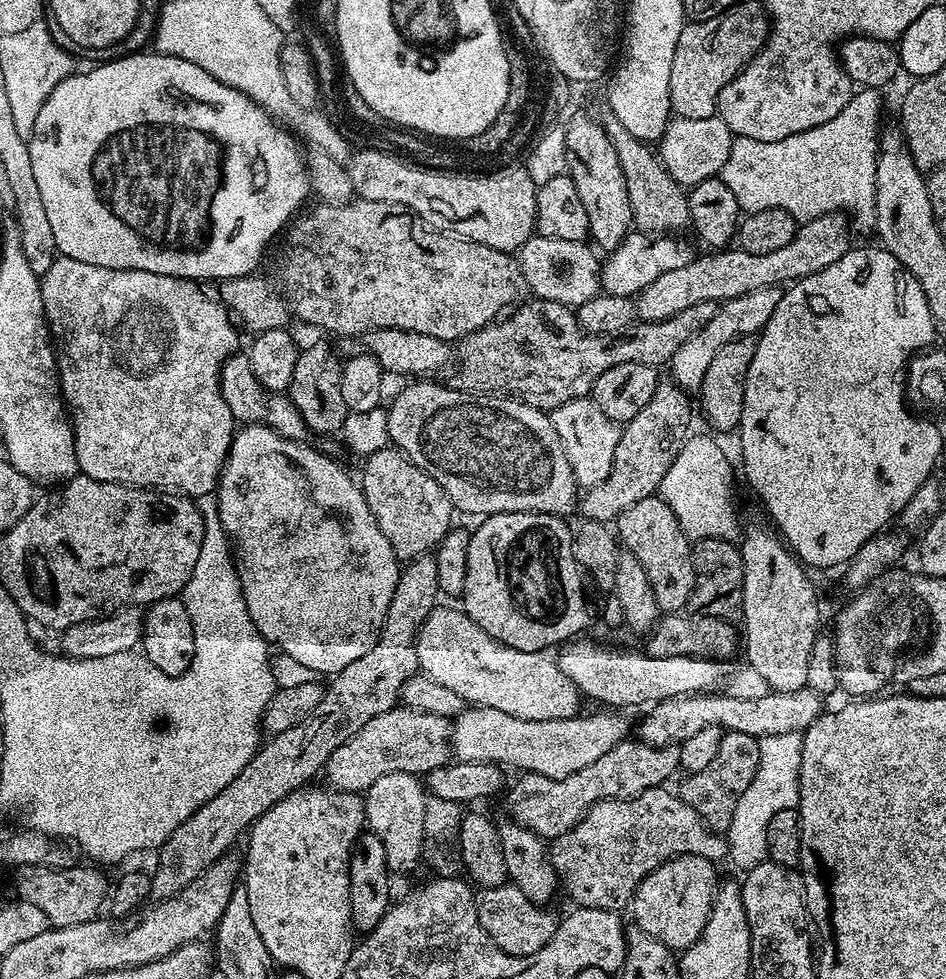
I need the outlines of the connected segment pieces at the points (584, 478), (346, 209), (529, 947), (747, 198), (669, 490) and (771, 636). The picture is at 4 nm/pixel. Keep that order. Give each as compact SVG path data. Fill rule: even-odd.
M579 396L576 400L551 409L550 415L577 485L587 490L598 486L598 482L606 482L606 474L610 474L610 466L614 462L614 450L618 450L621 425L606 418L606 414L602 414L602 410L598 410L596 403L588 396Z
M361 199L346 204L316 202L313 208L311 206L305 207L303 211L289 220L288 227L284 229L279 244L280 280L278 279L278 284L282 289L284 299L288 302L291 315L295 319L297 316L298 319L313 324L316 328L325 328L326 331L333 332L336 336L361 335L360 337L363 337L369 332L377 332L380 328L397 328L398 330L410 330L418 334L430 334L436 336L439 340L459 342L465 336L469 336L471 332L476 332L479 328L484 328L487 324L493 323L501 313L511 309L521 299L519 296L526 292L520 261L513 253L494 250L490 246L482 246L473 240L465 240L462 236L433 230L425 224L422 217L411 212L406 206L398 206L394 202Z
M510 882L493 888L480 888L476 892L476 913L482 930L486 930L488 939L492 943L497 944L500 949L511 956L533 956L538 954L538 950L542 950L542 946L546 946L550 942L550 938L554 938L558 916L555 916L551 912L552 910L551 907L530 902L530 898L526 898L526 894L522 894L522 890L518 890L518 886L514 886Z
M874 88L853 91L850 102L830 122L802 130L802 134L790 134L778 142L758 142L754 138L735 137L730 158L719 177L730 186L734 198L738 198L741 213L781 208L797 220L813 220L831 212L850 214L851 223L860 232L871 233L876 226L876 155L880 153L882 126L880 126L880 96Z
M689 435L682 450L678 450L678 458L674 458L674 466L666 470L666 478L662 478L660 483L659 495L670 506L670 510L674 510L674 518L678 518L678 526L682 526L689 541L718 538L736 542L741 539L740 516L736 513L736 500L732 497L732 464L727 454L720 449L718 441L708 436Z
M752 528L749 532L747 529L738 544L744 571L742 652L748 655L747 667L758 670L771 691L793 692L806 685L810 646L814 646L821 631L820 604L805 565L768 528Z

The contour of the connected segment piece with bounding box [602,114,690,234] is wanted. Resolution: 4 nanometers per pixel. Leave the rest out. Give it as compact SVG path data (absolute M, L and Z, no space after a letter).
M608 114L603 117L602 123L604 133L610 138L614 152L618 154L618 164L622 166L622 174L626 178L626 194L630 194L635 227L649 234L676 234L681 231L679 228L687 229L690 224L690 210L684 185L679 184L665 170L659 155L653 149L651 152L648 149L651 147L645 141L634 138L634 134L630 134L630 130L626 130L626 126L618 122L618 118Z

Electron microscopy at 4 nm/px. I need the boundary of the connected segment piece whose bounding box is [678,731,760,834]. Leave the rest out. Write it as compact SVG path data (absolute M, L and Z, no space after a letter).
M725 731L714 762L710 762L706 770L693 772L683 777L684 785L678 788L680 799L685 800L701 816L704 825L712 831L727 833L730 818L734 818L734 806L738 806L738 798L746 794L746 786L750 786L756 773L759 745L759 739L750 734Z

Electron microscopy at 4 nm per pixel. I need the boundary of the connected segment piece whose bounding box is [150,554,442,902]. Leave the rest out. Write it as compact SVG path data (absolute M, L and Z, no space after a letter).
M435 555L418 556L414 560L407 561L401 567L400 577L394 586L394 598L390 598L384 625L374 646L370 646L370 650L366 650L366 654L362 654L362 658L350 662L350 666L346 666L331 677L332 688L330 684L324 693L322 702L318 702L318 706L310 715L302 718L302 722L290 726L290 730L275 733L269 739L272 740L269 744L268 741L261 743L260 747L256 749L256 753L252 755L252 761L242 770L242 774L238 774L238 778L234 778L234 782L230 782L230 786L226 786L226 790L218 790L218 794L214 794L214 798L205 802L193 816L186 818L186 822L178 825L174 834L170 834L170 838L166 838L166 842L160 845L158 849L160 857L156 860L156 872L151 873L152 891L150 896L153 901L159 902L170 898L186 886L190 886L190 882L194 882L194 878L198 878L198 874L202 874L202 870L206 870L215 860L219 860L221 856L225 855L231 849L228 847L240 835L241 839L255 824L258 817L266 814L266 810L270 810L275 804L282 802L282 798L286 798L292 792L298 792L309 782L315 781L312 779L323 773L324 764L330 758L330 754L334 754L334 750L338 750L344 742L354 738L354 734L358 734L358 730L362 730L362 726L366 726L366 722L370 722L370 718L378 718L378 714L386 714L386 710L397 707L401 703L404 683L420 672L416 635L420 633L422 622L426 622L432 609L437 607L439 600L436 599L441 599L441 596Z

